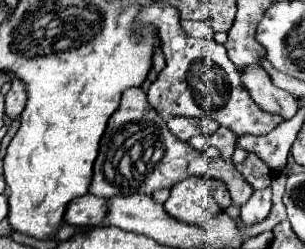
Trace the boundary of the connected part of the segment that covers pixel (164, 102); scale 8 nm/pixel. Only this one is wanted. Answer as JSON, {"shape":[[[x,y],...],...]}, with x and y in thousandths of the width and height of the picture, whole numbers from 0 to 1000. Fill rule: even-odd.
{"shape":[[[603,141],[564,149],[557,181],[538,189],[538,149],[525,149],[531,165],[531,205],[538,205],[538,237],[544,261],[538,277],[518,293],[511,325],[492,341],[485,357],[485,406],[505,438],[518,438],[518,454],[551,478],[564,462],[610,462],[610,470],[695,470],[708,478],[728,510],[761,518],[774,542],[800,542],[800,534],[826,534],[826,542],[872,542],[885,534],[911,494],[925,494],[925,470],[898,462],[898,454],[872,454],[859,446],[820,390],[820,373],[800,357],[800,341],[787,333],[793,293],[774,277],[774,261],[754,245],[754,229],[741,221],[734,181],[708,173],[702,157],[636,157]]]}

